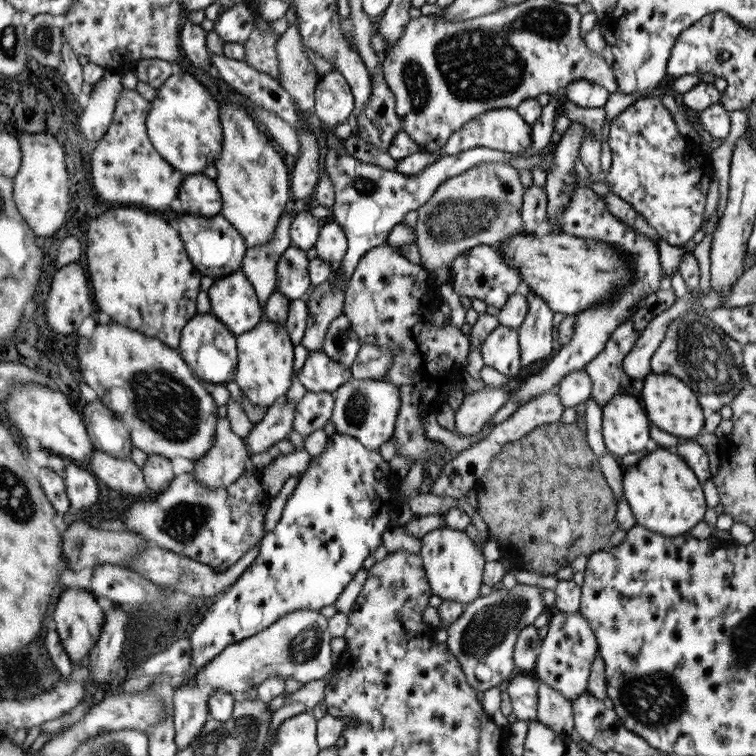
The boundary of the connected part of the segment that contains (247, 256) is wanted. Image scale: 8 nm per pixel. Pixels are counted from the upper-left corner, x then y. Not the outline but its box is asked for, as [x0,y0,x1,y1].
[239,214,291,310]

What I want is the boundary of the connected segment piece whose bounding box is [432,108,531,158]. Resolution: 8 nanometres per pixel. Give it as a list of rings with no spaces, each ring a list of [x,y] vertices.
[[[512,108],[486,110],[466,123],[457,132],[451,134],[441,149],[433,150],[432,153],[439,158],[445,155],[451,156],[457,154],[457,152],[479,146],[511,154],[517,153],[518,156],[522,156],[522,152],[529,148],[529,144],[531,144],[531,126],[527,125],[517,114],[517,111]]]

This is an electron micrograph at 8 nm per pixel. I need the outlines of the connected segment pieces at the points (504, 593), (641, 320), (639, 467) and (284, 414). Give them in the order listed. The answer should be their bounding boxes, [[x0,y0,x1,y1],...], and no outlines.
[[445,583,545,691],[583,290,676,406],[622,447,706,538],[243,400,294,454]]

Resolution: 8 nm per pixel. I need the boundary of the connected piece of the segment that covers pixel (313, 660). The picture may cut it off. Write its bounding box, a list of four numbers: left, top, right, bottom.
[173,609,333,752]

